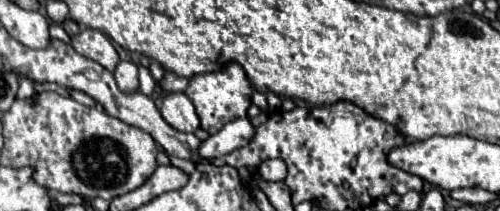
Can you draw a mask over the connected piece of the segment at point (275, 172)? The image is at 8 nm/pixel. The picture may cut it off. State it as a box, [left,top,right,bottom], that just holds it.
[259,160,287,182]

